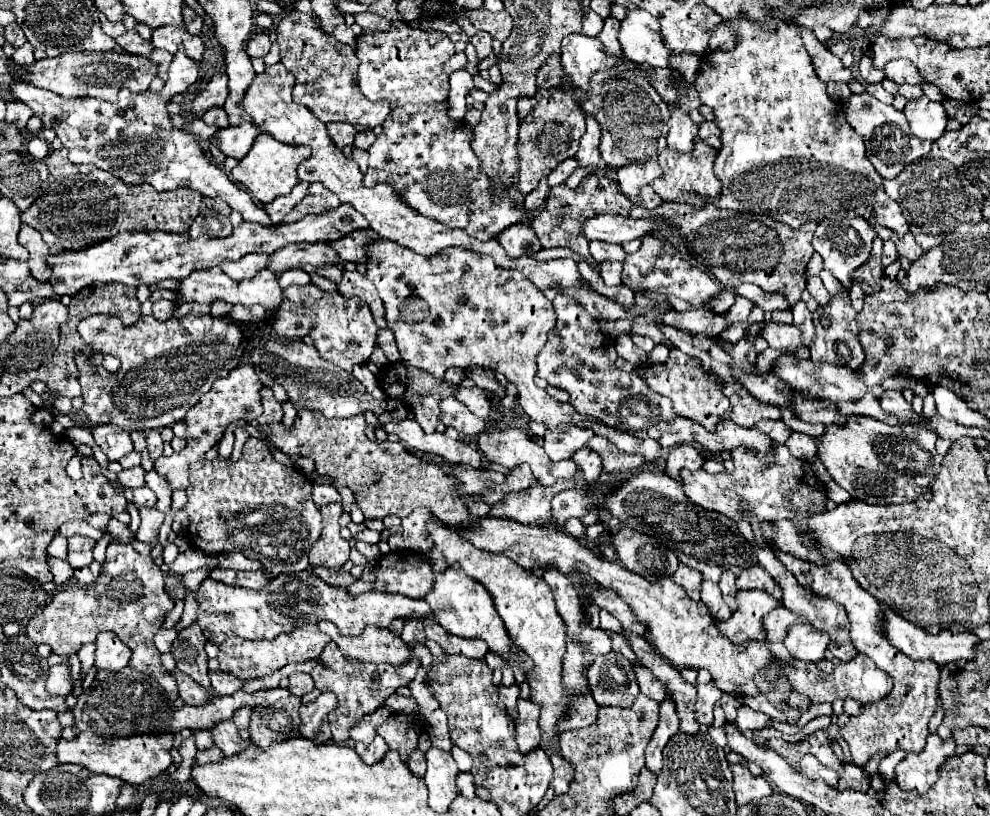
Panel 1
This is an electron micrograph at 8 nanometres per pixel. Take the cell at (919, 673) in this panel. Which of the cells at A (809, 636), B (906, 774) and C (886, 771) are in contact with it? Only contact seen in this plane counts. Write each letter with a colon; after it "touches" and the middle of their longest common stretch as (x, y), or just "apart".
A: apart
B: touches (922, 748)
C: touches (897, 750)

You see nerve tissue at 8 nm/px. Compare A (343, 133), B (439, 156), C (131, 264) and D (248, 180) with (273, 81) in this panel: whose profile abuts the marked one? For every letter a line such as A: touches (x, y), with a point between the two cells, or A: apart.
A: touches (330, 138)
B: touches (418, 211)
C: touches (357, 211)
D: touches (294, 145)

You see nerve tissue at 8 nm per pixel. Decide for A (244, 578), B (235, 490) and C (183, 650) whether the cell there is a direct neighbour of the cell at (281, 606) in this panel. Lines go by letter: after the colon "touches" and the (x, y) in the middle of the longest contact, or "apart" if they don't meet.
A: touches (255, 589)
B: touches (291, 572)
C: touches (202, 631)

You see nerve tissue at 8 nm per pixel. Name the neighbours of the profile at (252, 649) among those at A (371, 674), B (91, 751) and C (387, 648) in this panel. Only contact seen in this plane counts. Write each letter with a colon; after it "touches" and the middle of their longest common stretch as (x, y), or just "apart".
A: touches (322, 649)
B: apart
C: touches (323, 631)

